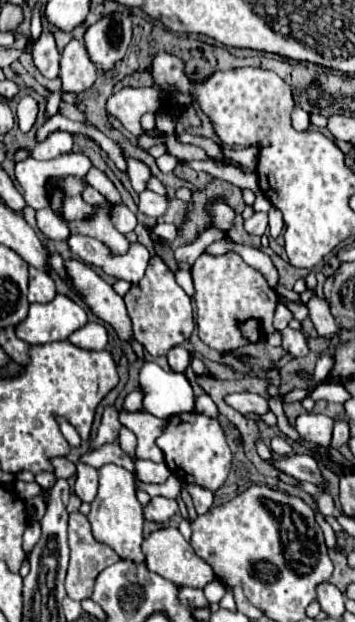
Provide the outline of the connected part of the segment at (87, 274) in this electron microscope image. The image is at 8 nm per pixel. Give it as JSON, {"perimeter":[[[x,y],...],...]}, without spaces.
{"perimeter":[[[66,261],[68,275],[72,277],[72,287],[82,299],[88,303],[88,307],[106,323],[110,325],[128,325],[128,313],[124,299],[114,291],[112,285],[102,281],[88,265],[80,261]]]}

